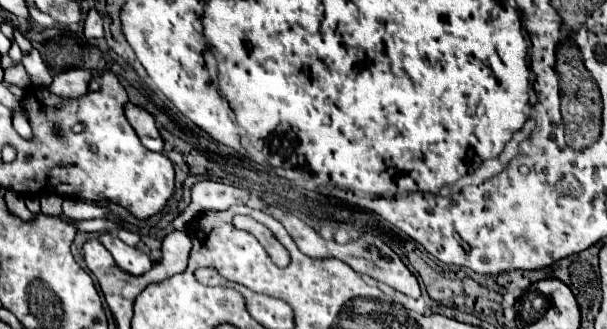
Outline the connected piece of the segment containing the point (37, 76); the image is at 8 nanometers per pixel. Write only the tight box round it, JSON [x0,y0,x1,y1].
[22,48,52,86]

